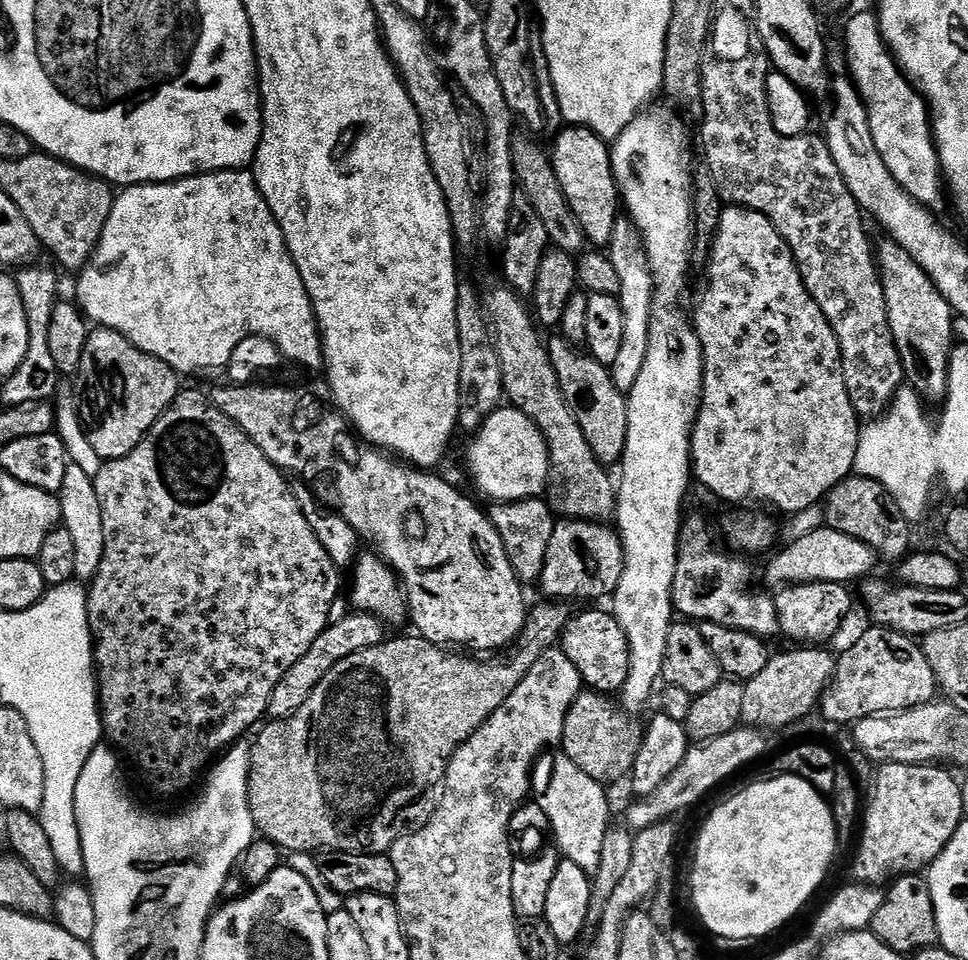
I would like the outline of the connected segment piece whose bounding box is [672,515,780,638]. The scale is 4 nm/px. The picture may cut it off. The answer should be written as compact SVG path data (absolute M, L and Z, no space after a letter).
M689 515L680 529L680 553L672 587L672 607L685 621L726 626L730 630L746 630L761 638L776 636L780 623L775 599L767 591L755 592L751 588L752 568L745 557L715 552L708 548L712 536L708 524L700 516Z

